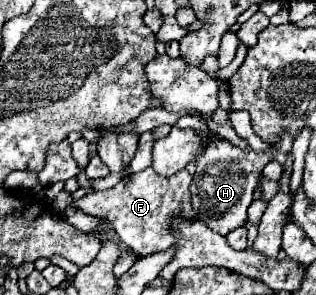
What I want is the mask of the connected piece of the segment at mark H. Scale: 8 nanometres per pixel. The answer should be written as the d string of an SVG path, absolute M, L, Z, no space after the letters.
M214 138L214 142L206 142L204 152L196 156L196 174L190 186L192 208L196 210L198 220L222 236L226 236L238 226L244 226L246 210L254 200L258 178L262 176L264 166L272 160L274 156L270 152L242 150L222 138Z

